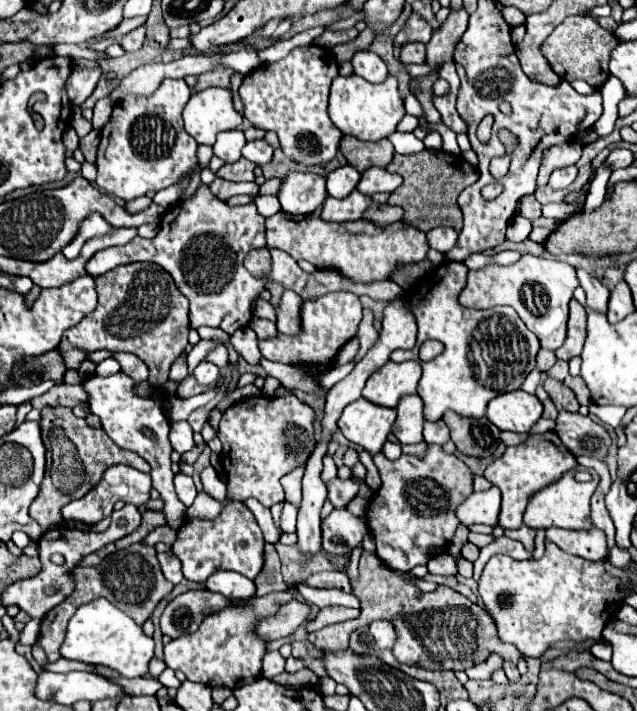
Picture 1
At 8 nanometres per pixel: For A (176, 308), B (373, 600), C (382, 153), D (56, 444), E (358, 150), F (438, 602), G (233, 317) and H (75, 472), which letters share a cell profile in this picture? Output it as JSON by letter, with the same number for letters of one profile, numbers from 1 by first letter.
{"A":1,"B":2,"C":3,"D":4,"E":3,"F":2,"G":5,"H":4}

